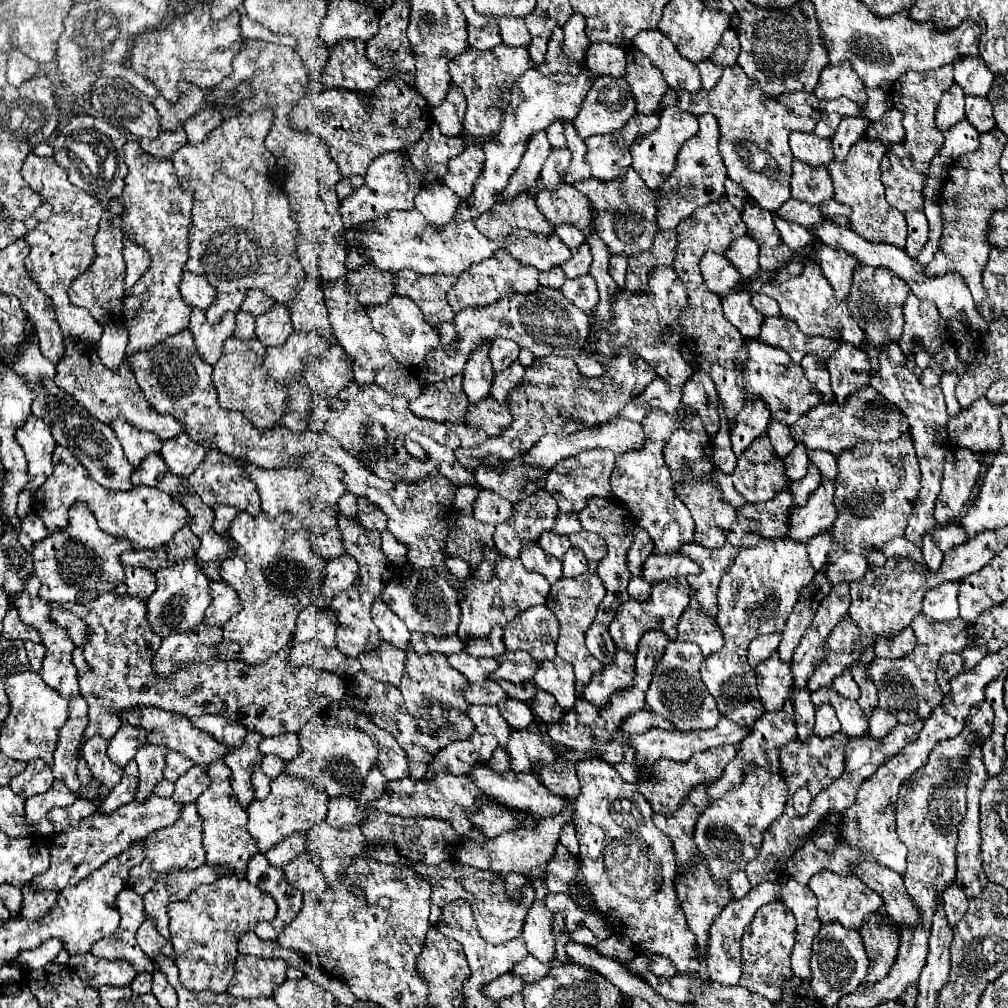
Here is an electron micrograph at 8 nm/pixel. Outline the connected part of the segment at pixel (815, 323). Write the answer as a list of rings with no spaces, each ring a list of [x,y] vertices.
[[[807,259],[805,271],[795,277],[795,279],[787,279],[781,283],[769,283],[763,279],[753,279],[749,283],[749,291],[751,293],[765,293],[769,297],[773,297],[779,307],[781,307],[781,315],[793,319],[799,325],[799,331],[805,335],[821,335],[821,337],[829,337],[835,341],[847,341],[853,343],[857,347],[863,345],[863,331],[859,329],[857,321],[853,319],[853,315],[847,309],[847,301],[837,301],[833,297],[833,291],[827,283],[827,279],[823,277],[821,269],[817,269],[817,265],[813,263],[813,259]]]

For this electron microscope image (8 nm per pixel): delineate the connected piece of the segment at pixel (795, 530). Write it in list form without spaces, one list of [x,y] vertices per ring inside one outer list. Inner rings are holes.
[[[829,479],[823,481],[817,487],[817,491],[809,495],[807,503],[791,513],[791,527],[787,535],[795,541],[809,541],[821,531],[831,529],[837,519],[837,511],[833,505],[833,493],[835,493],[833,483]]]

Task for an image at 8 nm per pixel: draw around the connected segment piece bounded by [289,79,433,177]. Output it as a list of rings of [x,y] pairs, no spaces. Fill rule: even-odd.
[[[389,79],[381,83],[381,87],[373,91],[373,95],[373,111],[367,111],[361,105],[361,99],[345,89],[327,89],[317,95],[307,95],[305,99],[301,99],[301,103],[297,103],[297,107],[293,107],[289,123],[293,123],[297,131],[309,131],[323,139],[329,147],[331,159],[339,165],[343,177],[363,177],[365,169],[375,157],[387,151],[413,147],[421,139],[421,133],[433,123],[429,103],[401,79]]]

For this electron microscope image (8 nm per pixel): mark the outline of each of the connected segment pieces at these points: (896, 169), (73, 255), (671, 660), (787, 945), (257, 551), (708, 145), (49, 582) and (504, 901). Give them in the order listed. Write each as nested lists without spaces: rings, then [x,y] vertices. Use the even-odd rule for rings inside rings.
[[[953,65],[939,67],[937,71],[909,71],[905,77],[901,77],[897,83],[893,83],[893,101],[895,107],[903,113],[903,127],[905,127],[905,139],[901,143],[893,143],[887,149],[887,157],[891,163],[891,169],[883,173],[881,181],[885,185],[885,197],[891,207],[897,211],[911,211],[911,209],[923,209],[923,187],[925,187],[925,175],[929,169],[931,159],[943,145],[943,135],[935,125],[935,109],[937,103],[947,91],[947,87],[953,85]]]
[[[31,153],[29,159],[25,159],[21,173],[23,173],[23,179],[29,183],[29,187],[39,191],[53,205],[49,219],[45,223],[37,223],[35,229],[25,235],[25,241],[31,247],[31,253],[25,259],[27,271],[33,275],[37,287],[45,291],[47,297],[53,299],[61,331],[73,339],[95,345],[103,329],[89,315],[89,311],[85,311],[83,307],[73,307],[69,303],[67,289],[71,281],[77,279],[85,271],[85,267],[89,267],[95,259],[93,237],[97,233],[97,223],[103,215],[103,207],[93,195],[69,183],[65,169],[59,167],[53,157],[37,157],[35,153]]]
[[[675,641],[675,643],[667,645],[663,659],[657,663],[657,667],[653,671],[653,679],[651,679],[647,697],[645,697],[647,707],[653,713],[671,721],[675,725],[675,729],[679,729],[679,731],[713,729],[721,719],[715,699],[713,699],[713,695],[709,695],[705,683],[701,681],[701,675],[699,675],[699,665],[703,663],[703,659],[705,657],[697,645]]]
[[[773,901],[765,907],[757,909],[753,923],[749,923],[749,927],[745,927],[745,935],[741,939],[743,975],[741,975],[739,985],[777,1003],[781,999],[783,981],[793,975],[791,963],[789,963],[793,945],[795,945],[795,917],[793,917],[793,913],[781,901]]]
[[[241,511],[229,527],[239,549],[233,559],[221,563],[221,577],[239,593],[243,609],[223,625],[223,637],[225,641],[237,641],[241,645],[239,659],[247,665],[261,665],[293,639],[295,619],[299,611],[313,601],[323,579],[325,561],[311,549],[309,531],[289,535],[283,529],[285,519],[289,519],[289,515],[269,519],[263,511],[255,517]]]
[[[715,115],[699,117],[699,133],[691,137],[677,155],[677,169],[671,173],[671,179],[657,189],[657,225],[661,231],[675,229],[677,223],[689,217],[697,207],[713,203],[725,195],[725,179],[727,171],[717,149],[719,145],[719,129]]]
[[[73,505],[69,527],[63,533],[55,533],[35,543],[33,567],[35,575],[41,579],[41,599],[49,603],[85,603],[97,599],[97,595],[105,591],[113,591],[123,581],[119,555],[127,549],[131,549],[131,545],[125,539],[113,539],[97,527],[87,505]]]
[[[365,843],[365,849],[363,853],[379,863],[389,863],[389,865],[405,865],[413,871],[417,871],[417,875],[425,877],[427,883],[431,885],[431,901],[433,905],[439,905],[439,907],[445,907],[449,901],[453,899],[467,899],[471,909],[473,909],[473,915],[477,919],[477,925],[479,925],[479,931],[481,931],[481,937],[489,943],[505,943],[505,941],[511,941],[513,937],[521,935],[521,927],[523,927],[523,919],[529,911],[529,905],[535,901],[535,889],[529,885],[529,887],[523,887],[523,893],[521,893],[521,901],[519,903],[511,903],[507,893],[505,893],[505,883],[501,881],[501,877],[493,871],[483,871],[483,869],[475,869],[471,865],[463,865],[461,861],[457,859],[447,859],[445,863],[439,863],[437,867],[425,867],[425,863],[417,863],[417,861],[411,861],[411,859],[405,859],[401,857],[401,853],[397,851],[397,847],[393,843],[377,843],[377,847],[373,847],[373,843]]]

